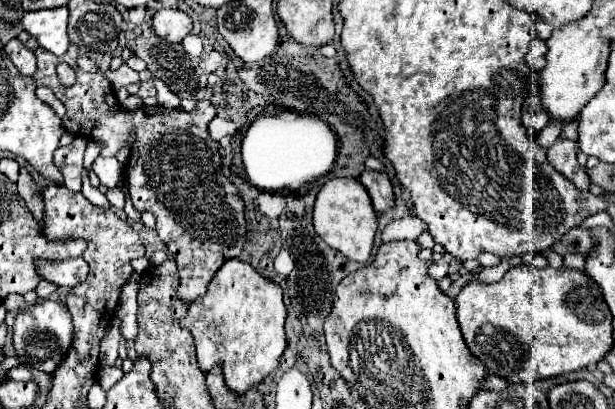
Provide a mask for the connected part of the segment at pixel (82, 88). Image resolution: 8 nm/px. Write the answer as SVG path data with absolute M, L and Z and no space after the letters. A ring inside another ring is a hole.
M71 44L63 54L63 62L67 62L77 74L77 82L71 88L65 88L55 74L55 66L59 64L57 56L43 48L37 48L35 56L37 72L33 78L39 86L49 86L65 104L67 116L63 116L63 126L67 132L81 134L101 144L101 156L115 156L119 148L127 146L129 134L135 134L131 156L123 168L123 182L129 188L135 210L145 210L155 216L157 234L173 254L179 268L181 284L177 298L191 304L197 296L205 294L207 284L217 270L229 258L241 254L247 232L243 200L237 194L237 188L223 176L219 146L207 134L207 124L217 114L215 106L209 100L199 100L193 112L181 108L167 110L163 106L141 106L135 112L129 112L119 104L115 92L109 90L105 78L111 54L89 52ZM83 54L99 66L99 72L79 70L75 60Z

